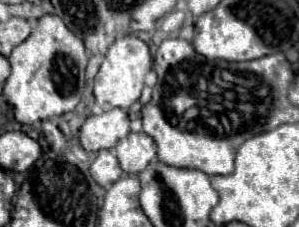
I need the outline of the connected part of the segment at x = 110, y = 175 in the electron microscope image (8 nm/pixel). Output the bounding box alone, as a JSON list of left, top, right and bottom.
[91,149,123,187]

